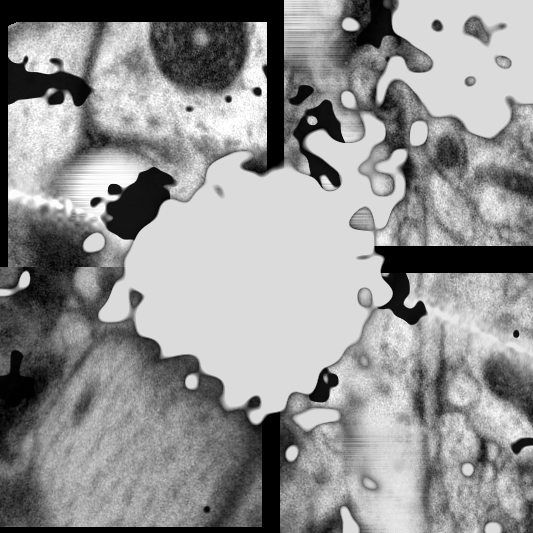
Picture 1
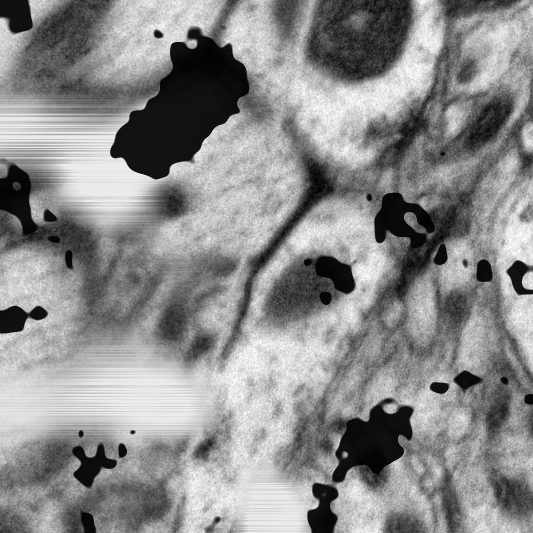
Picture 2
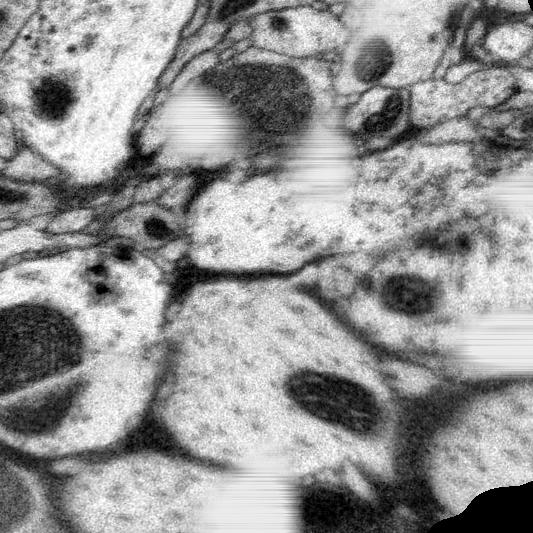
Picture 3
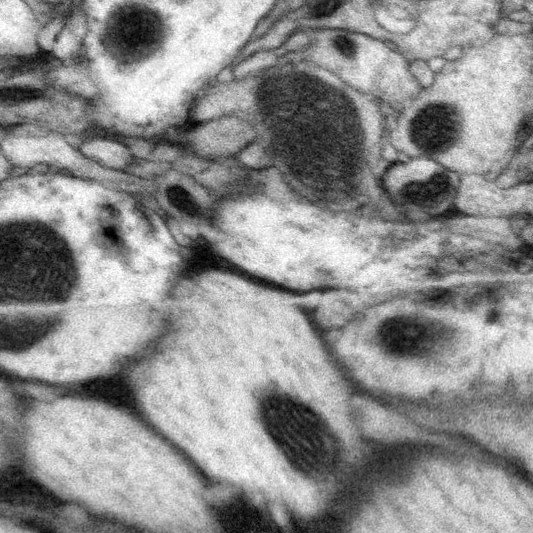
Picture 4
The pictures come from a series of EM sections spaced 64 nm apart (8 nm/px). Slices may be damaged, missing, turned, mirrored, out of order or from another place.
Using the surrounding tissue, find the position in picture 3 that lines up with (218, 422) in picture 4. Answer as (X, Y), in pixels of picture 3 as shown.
(263, 429)

